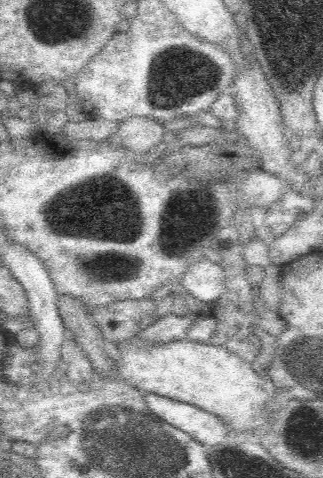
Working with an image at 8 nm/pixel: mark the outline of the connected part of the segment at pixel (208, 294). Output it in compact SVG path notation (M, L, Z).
M198 258L194 264L190 264L190 268L186 268L186 272L178 280L182 282L184 290L190 292L190 296L208 304L216 302L216 298L220 296L226 276L218 262L212 264L204 258Z

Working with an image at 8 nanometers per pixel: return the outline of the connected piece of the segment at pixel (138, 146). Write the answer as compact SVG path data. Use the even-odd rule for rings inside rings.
M132 116L120 124L118 136L122 138L122 146L128 152L146 152L152 150L164 140L170 140L166 126L158 124L156 120L144 116Z

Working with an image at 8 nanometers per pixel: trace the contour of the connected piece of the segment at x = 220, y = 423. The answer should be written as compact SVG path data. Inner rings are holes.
M146 394L146 406L154 416L184 430L206 448L218 446L228 438L228 424L216 414L208 414L190 404L174 402L154 394Z

